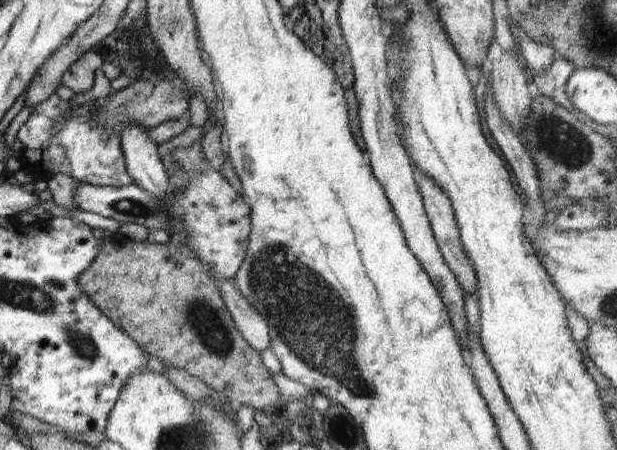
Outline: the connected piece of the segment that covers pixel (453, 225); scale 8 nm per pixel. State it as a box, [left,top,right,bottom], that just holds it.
[415,168,478,293]

